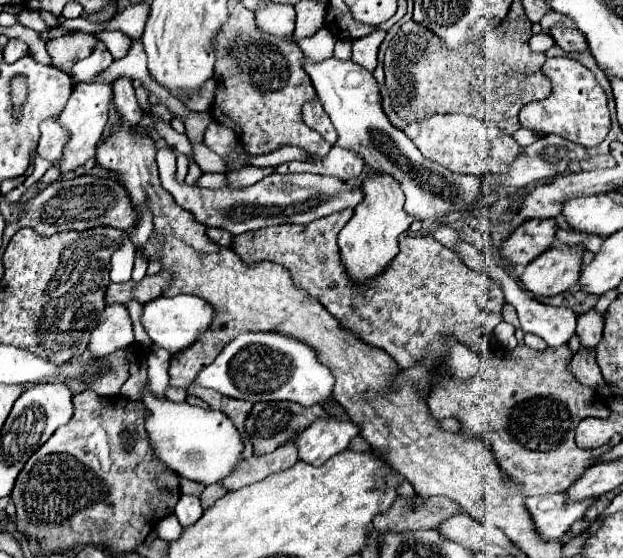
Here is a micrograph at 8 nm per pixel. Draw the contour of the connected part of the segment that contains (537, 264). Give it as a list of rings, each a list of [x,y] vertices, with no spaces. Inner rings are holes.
[[[555,245],[531,261],[521,275],[523,287],[535,297],[565,293],[575,287],[583,271],[583,245]]]

